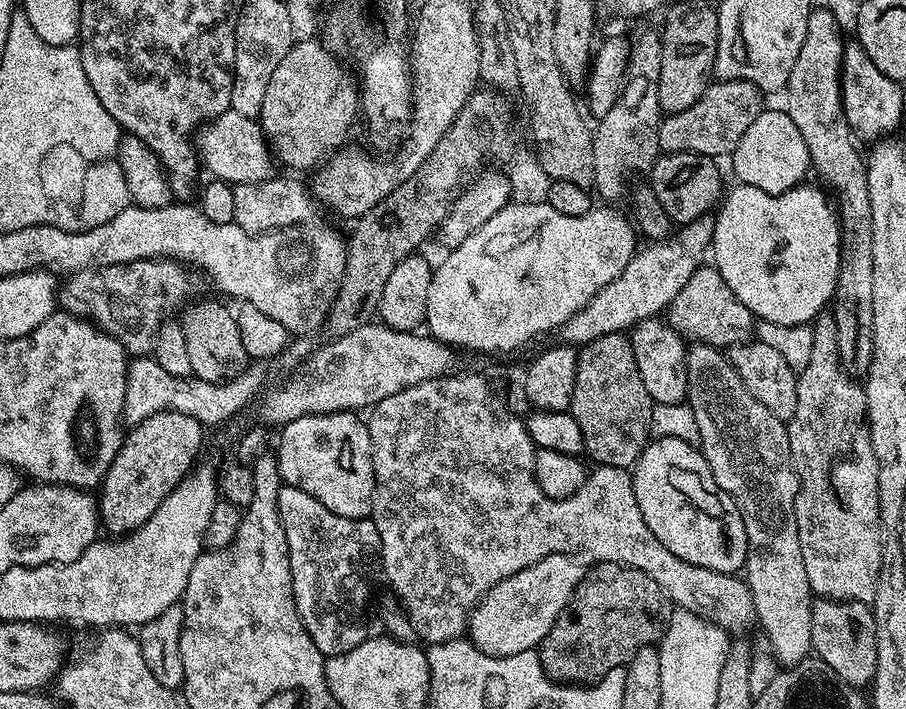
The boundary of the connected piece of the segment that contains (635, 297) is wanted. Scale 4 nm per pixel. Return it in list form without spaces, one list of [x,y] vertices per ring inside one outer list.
[[[705,214],[694,222],[683,225],[667,240],[644,246],[648,248],[641,247],[626,270],[622,270],[622,274],[614,278],[614,282],[598,290],[598,294],[590,298],[587,306],[564,323],[562,335],[568,339],[565,341],[572,346],[583,346],[594,342],[594,338],[602,338],[602,334],[627,333],[638,322],[659,317],[670,308],[674,298],[677,298],[678,292],[686,286],[694,272],[705,263],[704,255],[709,255],[715,229],[715,219]]]

